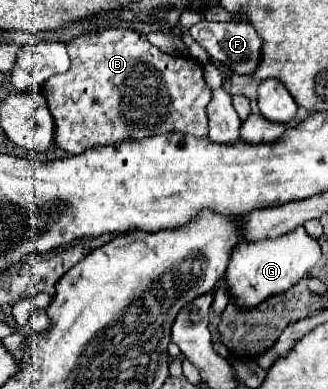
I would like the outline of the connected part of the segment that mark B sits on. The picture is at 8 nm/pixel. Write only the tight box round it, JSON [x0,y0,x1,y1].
[42,29,210,155]

